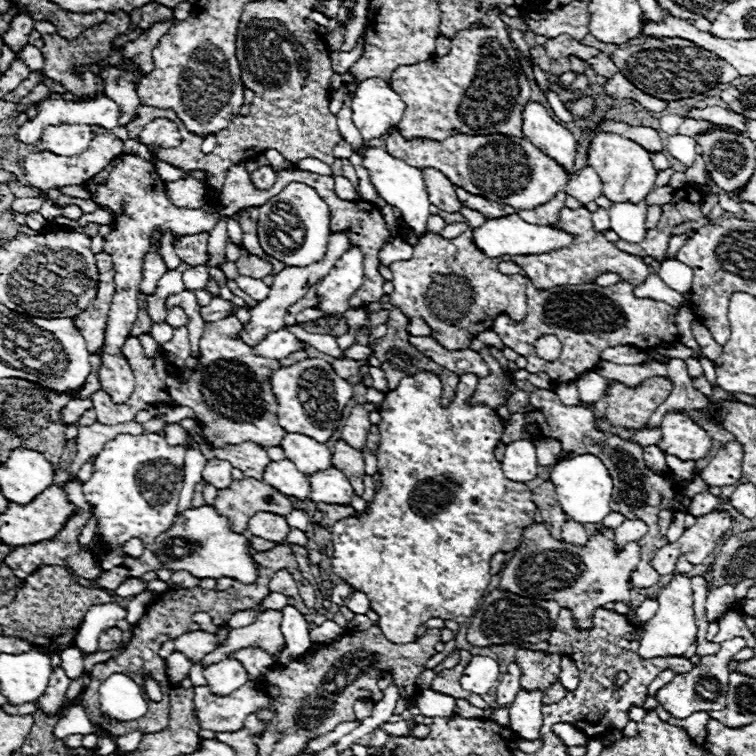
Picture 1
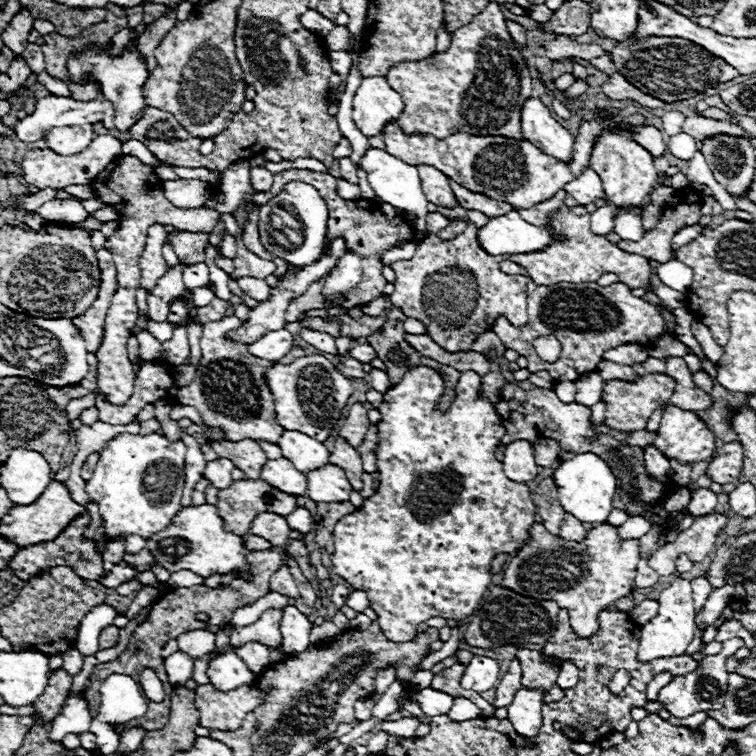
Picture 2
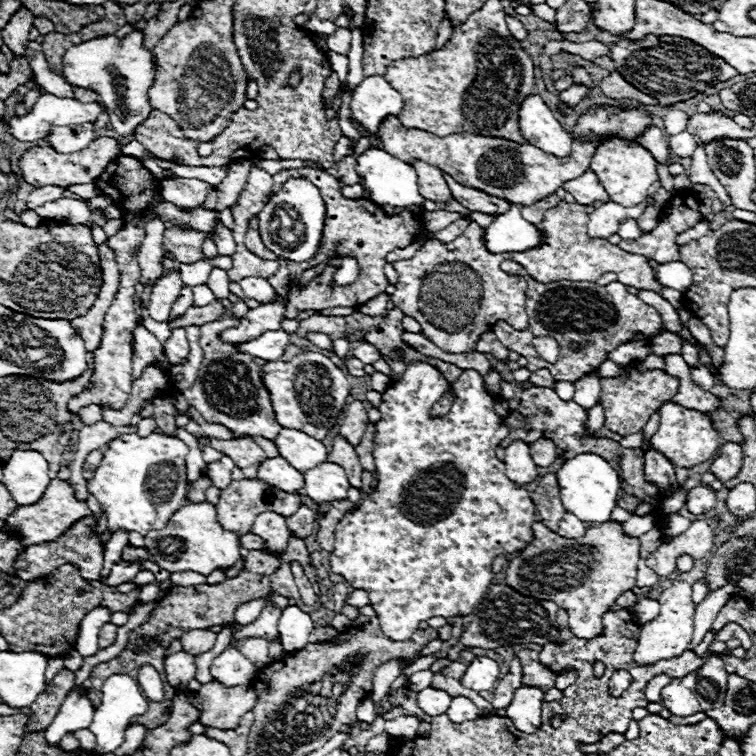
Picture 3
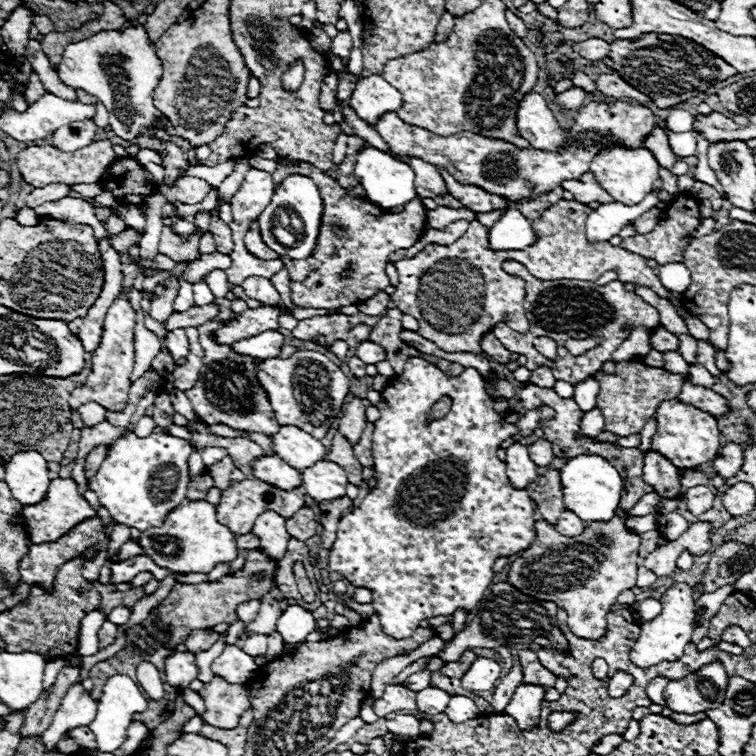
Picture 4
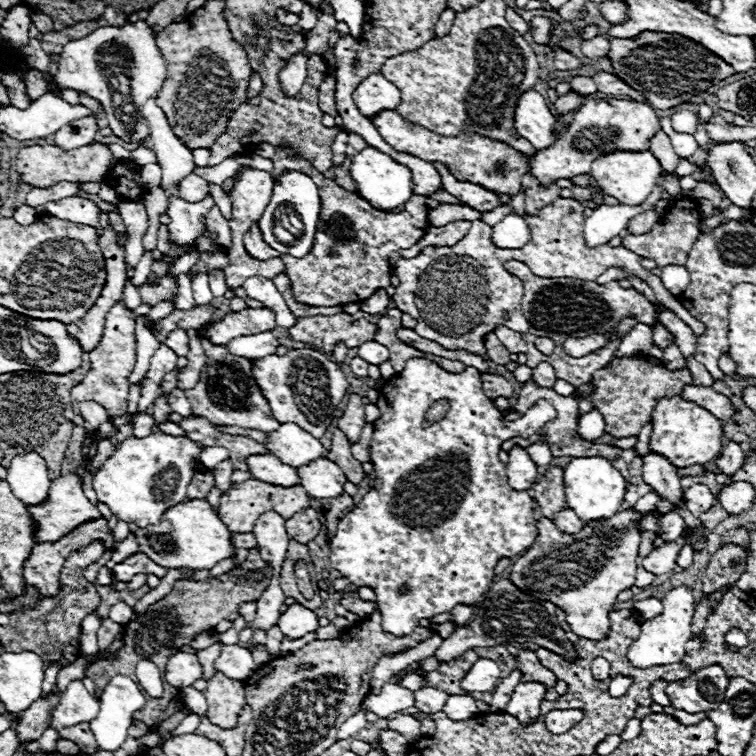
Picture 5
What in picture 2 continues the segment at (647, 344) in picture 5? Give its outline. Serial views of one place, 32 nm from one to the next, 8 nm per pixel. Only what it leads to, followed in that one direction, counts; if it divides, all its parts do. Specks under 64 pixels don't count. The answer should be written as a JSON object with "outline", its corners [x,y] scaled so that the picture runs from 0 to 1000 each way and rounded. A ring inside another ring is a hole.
{"outline":[[[825,455],[817,458],[812,466],[804,463],[802,476],[810,476],[815,481],[841,481],[841,479],[852,479],[857,474],[857,460],[847,458],[847,455]]]}

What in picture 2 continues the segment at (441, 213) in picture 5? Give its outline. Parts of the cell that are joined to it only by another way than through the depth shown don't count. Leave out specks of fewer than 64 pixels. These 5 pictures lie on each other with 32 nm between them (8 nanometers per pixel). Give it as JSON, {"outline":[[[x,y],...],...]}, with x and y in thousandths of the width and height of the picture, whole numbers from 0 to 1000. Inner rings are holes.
{"outline":[[[569,280],[569,283],[563,286],[563,307],[577,310],[577,307],[582,307],[585,302],[590,302],[595,294],[598,294],[598,291],[593,291],[590,286],[585,286],[582,280]]]}

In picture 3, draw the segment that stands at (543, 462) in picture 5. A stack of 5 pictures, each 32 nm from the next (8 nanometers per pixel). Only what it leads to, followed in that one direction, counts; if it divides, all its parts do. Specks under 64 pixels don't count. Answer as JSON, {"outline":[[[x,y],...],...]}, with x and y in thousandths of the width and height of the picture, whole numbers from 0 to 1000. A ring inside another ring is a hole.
{"outline":[[[720,579],[714,585],[701,587],[701,601],[709,616],[728,616],[735,608],[735,590]]]}

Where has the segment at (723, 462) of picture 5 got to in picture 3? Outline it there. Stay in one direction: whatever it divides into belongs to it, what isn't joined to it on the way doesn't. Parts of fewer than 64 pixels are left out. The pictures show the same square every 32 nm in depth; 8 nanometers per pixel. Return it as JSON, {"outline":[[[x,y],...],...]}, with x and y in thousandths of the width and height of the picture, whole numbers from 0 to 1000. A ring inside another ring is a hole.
{"outline":[[[960,585],[958,590],[952,590],[950,603],[939,616],[942,627],[955,638],[971,632],[979,624],[979,619],[981,619],[981,593],[979,587],[971,587],[971,585]]]}

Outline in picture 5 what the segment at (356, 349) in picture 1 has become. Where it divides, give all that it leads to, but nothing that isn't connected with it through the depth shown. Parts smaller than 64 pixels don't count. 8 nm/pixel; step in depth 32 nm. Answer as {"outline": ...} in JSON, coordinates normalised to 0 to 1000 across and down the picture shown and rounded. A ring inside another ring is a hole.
{"outline":[[[497,450],[481,452],[481,455],[476,458],[474,468],[476,468],[476,474],[481,474],[487,481],[497,481],[497,484],[503,484],[505,479],[511,479],[511,476],[516,474],[513,460],[505,458],[505,455],[500,455]]]}

